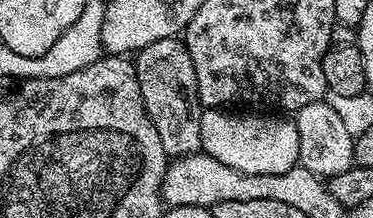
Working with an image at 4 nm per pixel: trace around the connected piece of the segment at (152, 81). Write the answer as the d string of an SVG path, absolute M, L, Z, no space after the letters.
M179 37L157 39L149 47L134 54L137 83L141 83L141 99L151 120L161 135L161 147L165 147L168 158L176 159L198 154L203 147L201 119L204 107L199 102L197 74L186 43Z

